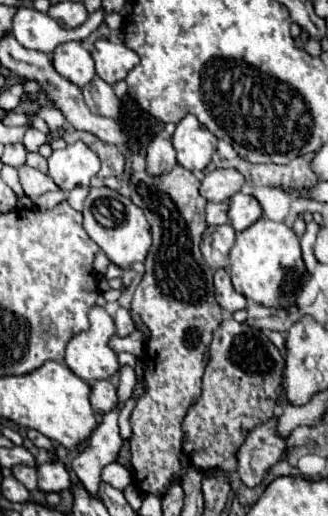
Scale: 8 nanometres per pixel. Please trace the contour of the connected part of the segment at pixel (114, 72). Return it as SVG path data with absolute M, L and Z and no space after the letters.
M99 39L95 43L93 61L95 61L97 75L109 85L115 85L117 81L125 79L135 65L139 65L139 55L131 51L125 43Z

